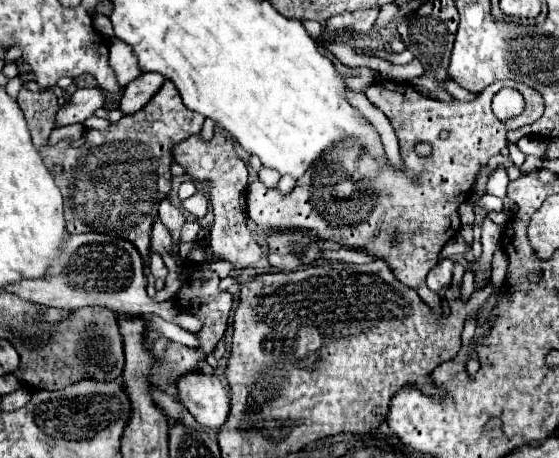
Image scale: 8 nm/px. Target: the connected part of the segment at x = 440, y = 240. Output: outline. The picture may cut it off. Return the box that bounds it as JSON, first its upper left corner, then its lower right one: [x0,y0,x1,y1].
[247,80,543,316]

